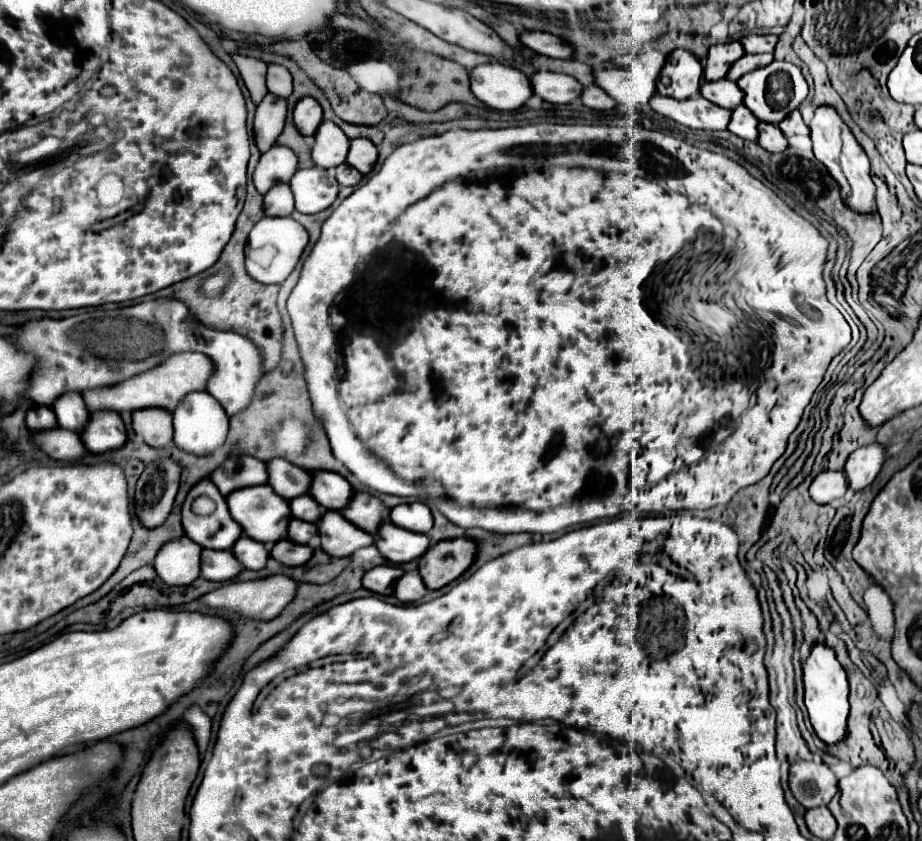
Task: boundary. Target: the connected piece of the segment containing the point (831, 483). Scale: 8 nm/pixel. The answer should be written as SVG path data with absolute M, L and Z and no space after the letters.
M820 472L810 484L810 498L818 504L828 504L834 498L842 498L848 492L848 482L844 472Z

